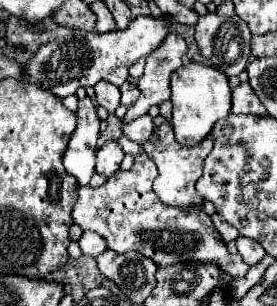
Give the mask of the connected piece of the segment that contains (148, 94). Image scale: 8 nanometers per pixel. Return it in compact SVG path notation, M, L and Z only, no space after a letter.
M170 33L164 43L146 57L144 75L138 79L140 97L128 107L122 123L129 123L148 112L152 105L160 105L170 97L170 75L184 65L186 41L178 33Z

